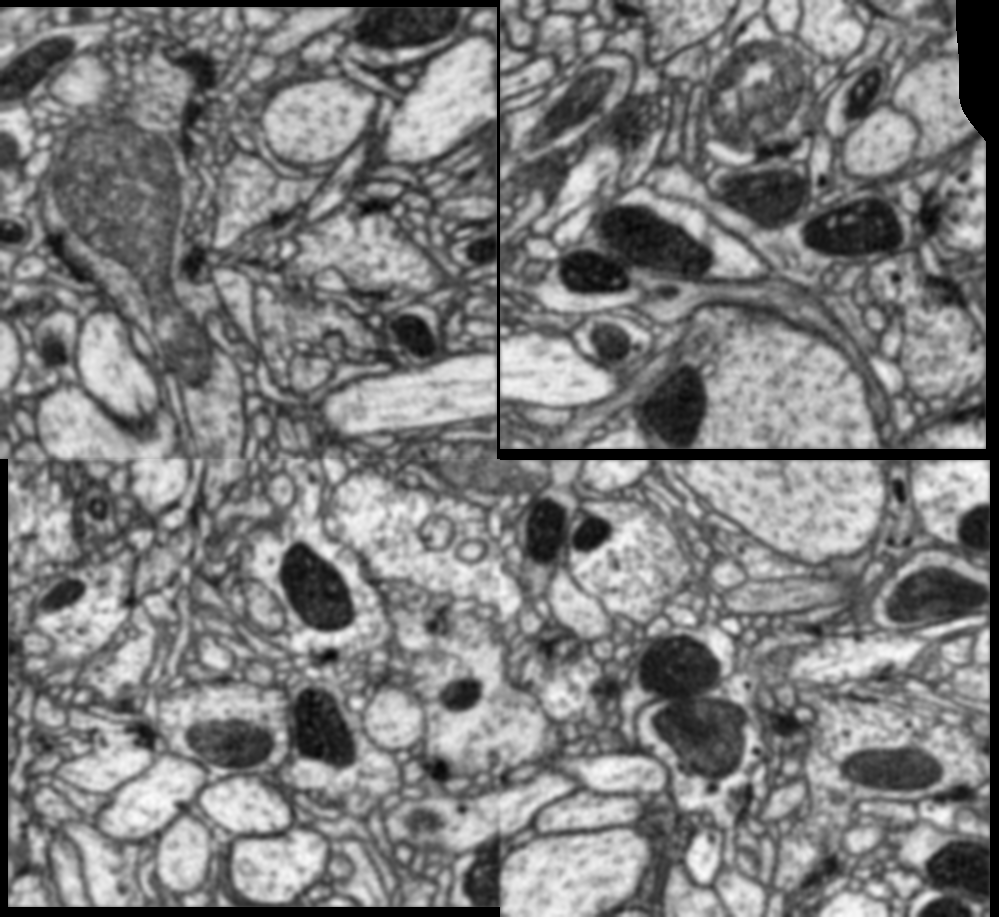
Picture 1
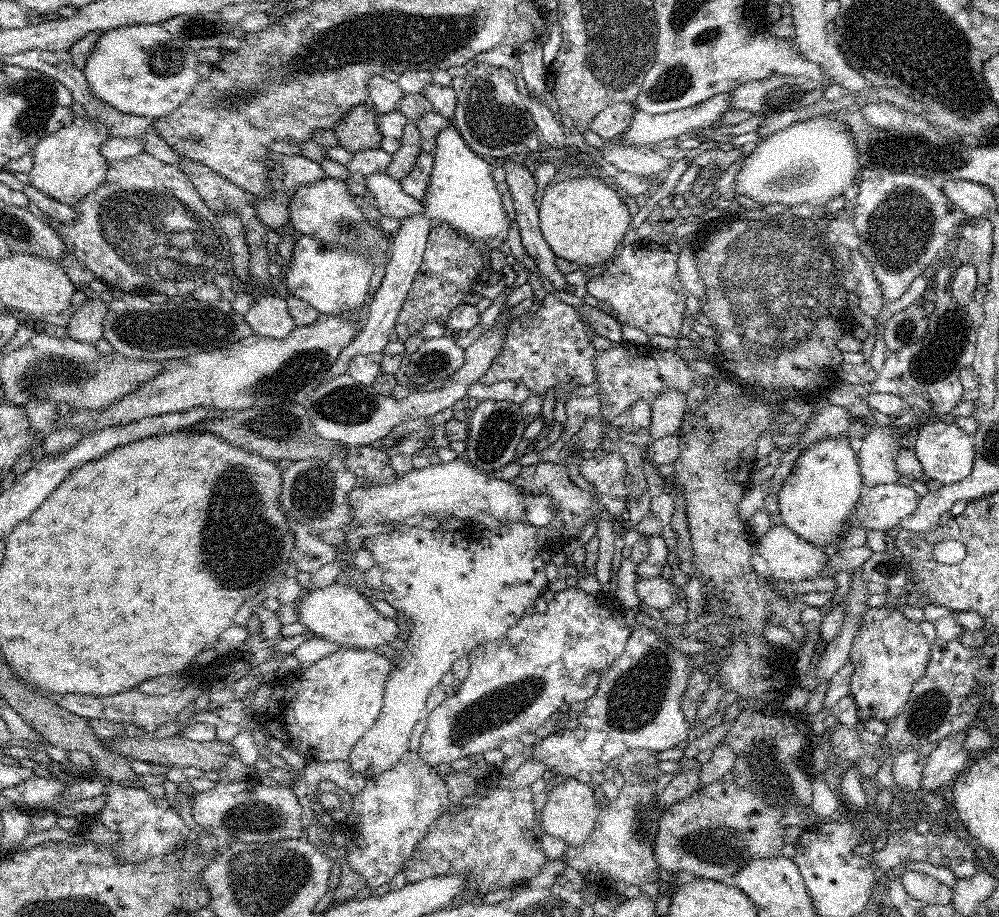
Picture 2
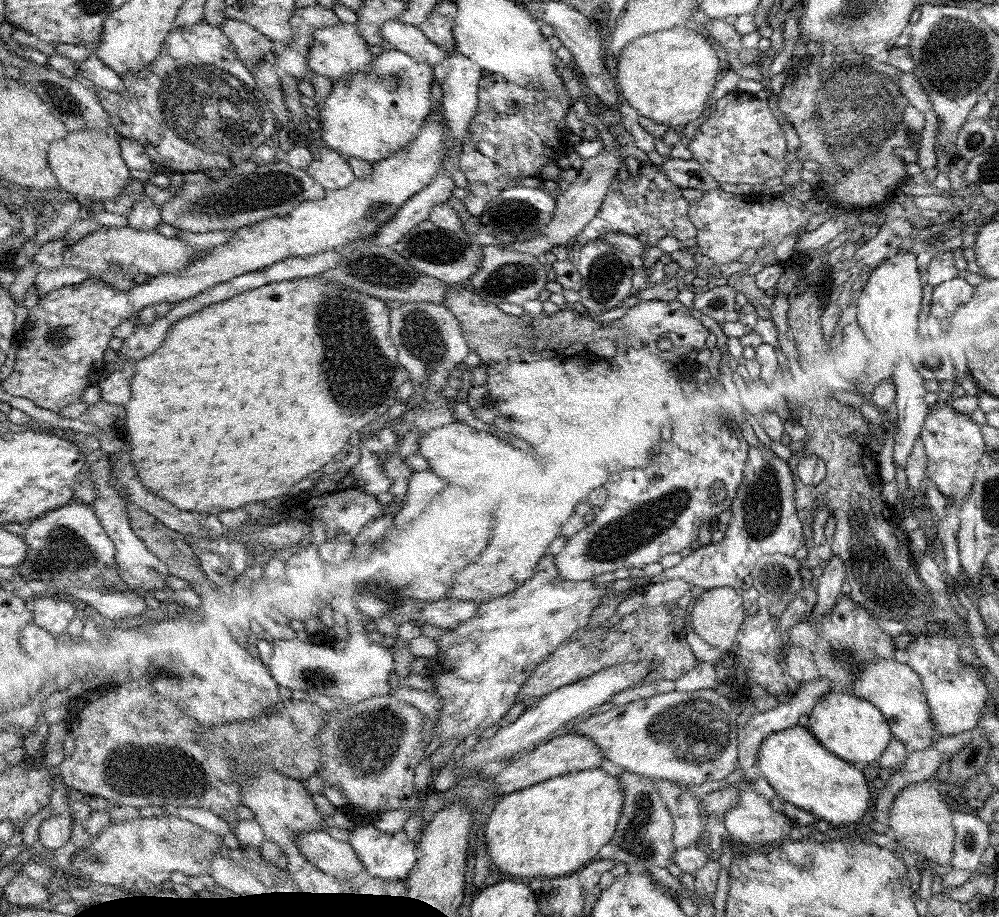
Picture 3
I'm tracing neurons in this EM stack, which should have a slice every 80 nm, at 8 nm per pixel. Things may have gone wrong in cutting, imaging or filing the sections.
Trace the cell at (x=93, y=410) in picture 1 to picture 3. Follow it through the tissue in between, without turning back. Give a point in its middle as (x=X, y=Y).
(x=948, y=295)

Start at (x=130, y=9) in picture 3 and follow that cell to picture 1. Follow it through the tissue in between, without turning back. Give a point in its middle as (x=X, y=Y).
(x=827, y=24)

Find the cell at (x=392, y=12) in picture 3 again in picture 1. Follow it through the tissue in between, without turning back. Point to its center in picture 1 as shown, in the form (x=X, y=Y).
(x=557, y=34)

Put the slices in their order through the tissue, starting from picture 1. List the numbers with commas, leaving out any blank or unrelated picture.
1, 2, 3

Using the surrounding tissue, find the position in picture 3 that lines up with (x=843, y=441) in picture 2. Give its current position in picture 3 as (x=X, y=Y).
(x=910, y=244)

